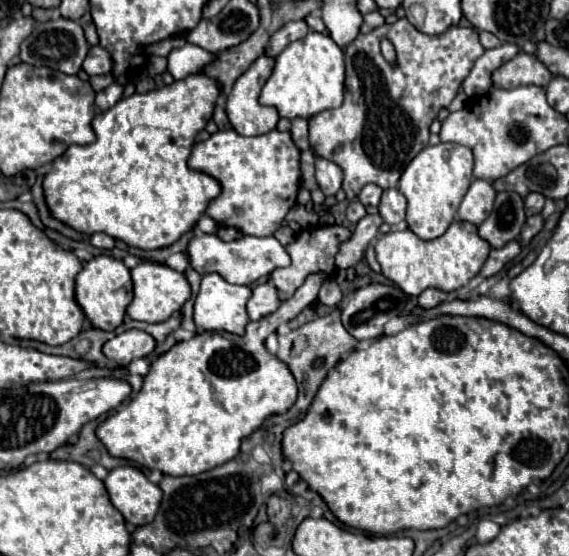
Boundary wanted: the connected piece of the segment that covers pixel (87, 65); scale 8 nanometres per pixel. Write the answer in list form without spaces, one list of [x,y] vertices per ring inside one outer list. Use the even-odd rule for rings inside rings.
[[[101,45],[91,47],[89,55],[83,61],[83,71],[87,75],[107,75],[111,71],[111,67],[113,67],[113,61]]]

